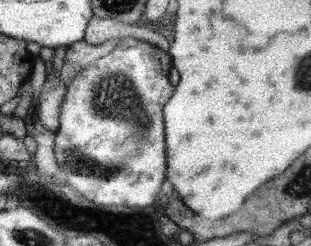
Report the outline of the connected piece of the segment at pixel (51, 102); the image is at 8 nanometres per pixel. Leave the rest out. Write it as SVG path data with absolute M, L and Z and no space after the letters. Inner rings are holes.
M50 70L36 108L41 124L56 134L61 126L60 111L66 97L66 88L67 86L62 84L62 72Z

